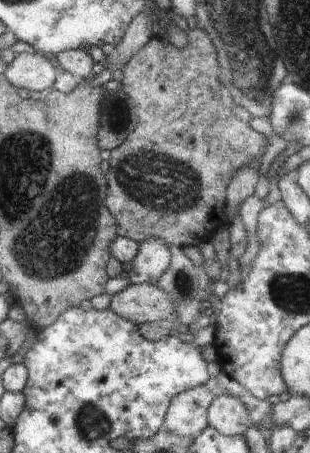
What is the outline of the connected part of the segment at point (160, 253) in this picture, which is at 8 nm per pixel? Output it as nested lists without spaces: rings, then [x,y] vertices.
[[[150,238],[139,244],[128,275],[132,284],[157,284],[158,278],[170,266],[172,254],[162,240]]]

